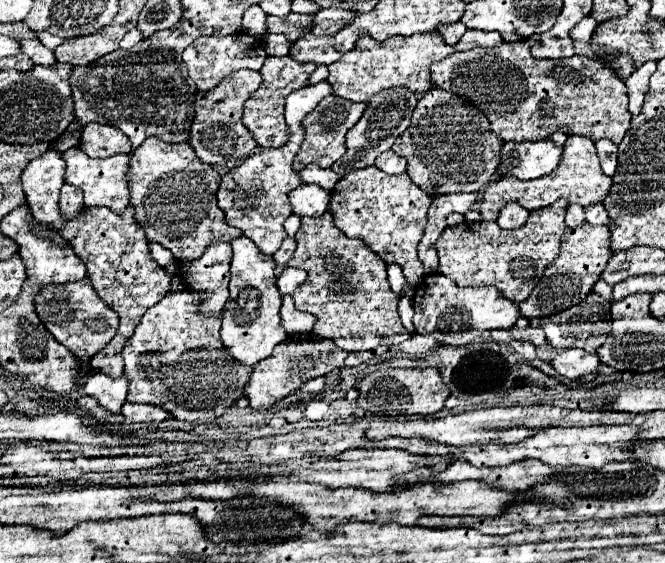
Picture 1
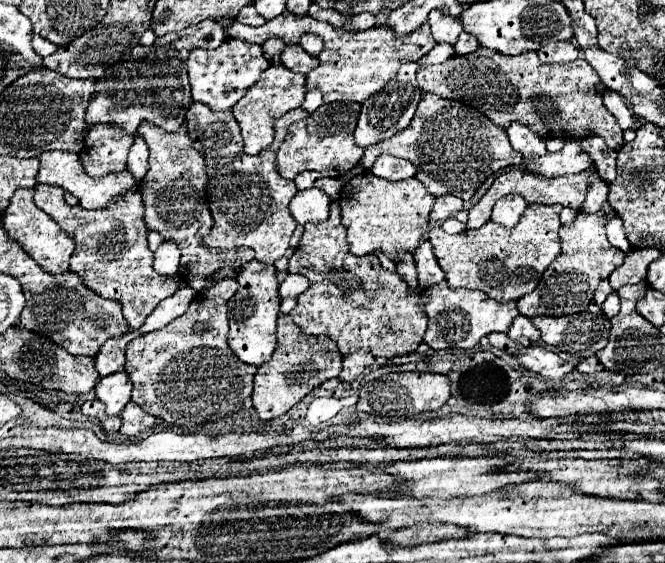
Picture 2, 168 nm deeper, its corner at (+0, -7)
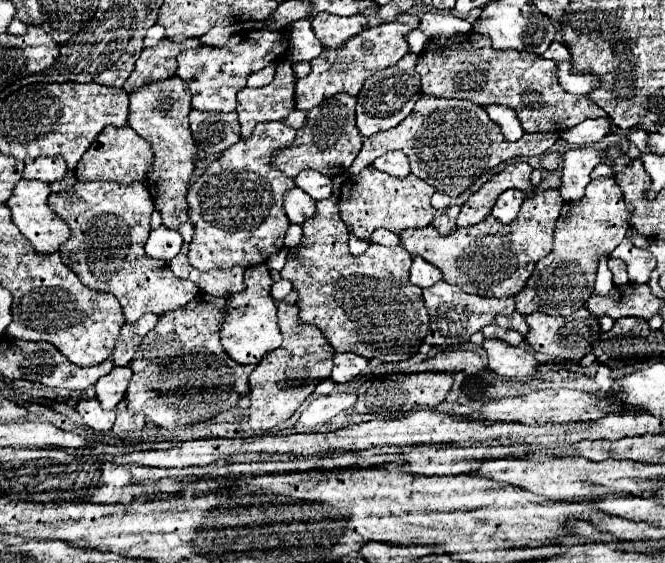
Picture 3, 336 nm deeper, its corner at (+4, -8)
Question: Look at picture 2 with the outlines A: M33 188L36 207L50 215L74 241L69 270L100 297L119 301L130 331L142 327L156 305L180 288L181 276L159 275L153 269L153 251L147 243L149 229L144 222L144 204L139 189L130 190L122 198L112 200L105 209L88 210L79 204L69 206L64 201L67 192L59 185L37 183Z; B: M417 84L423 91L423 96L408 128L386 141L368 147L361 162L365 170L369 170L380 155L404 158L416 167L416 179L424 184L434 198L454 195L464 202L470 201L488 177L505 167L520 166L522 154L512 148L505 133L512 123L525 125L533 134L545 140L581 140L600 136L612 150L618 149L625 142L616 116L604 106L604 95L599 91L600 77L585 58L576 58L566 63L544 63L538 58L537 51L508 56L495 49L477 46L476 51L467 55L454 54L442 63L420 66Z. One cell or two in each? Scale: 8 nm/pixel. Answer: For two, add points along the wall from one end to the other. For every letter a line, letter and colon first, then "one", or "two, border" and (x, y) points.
A: one
B: two, border (423, 94), (438, 94), (443, 98), (459, 100), (477, 108), (504, 132)

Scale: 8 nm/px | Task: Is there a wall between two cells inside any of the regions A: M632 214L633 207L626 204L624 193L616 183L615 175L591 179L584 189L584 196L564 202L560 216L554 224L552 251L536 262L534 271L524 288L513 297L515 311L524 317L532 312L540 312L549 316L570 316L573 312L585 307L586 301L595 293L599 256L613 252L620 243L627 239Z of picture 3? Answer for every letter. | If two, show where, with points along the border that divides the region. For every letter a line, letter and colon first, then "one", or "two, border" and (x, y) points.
A: one

